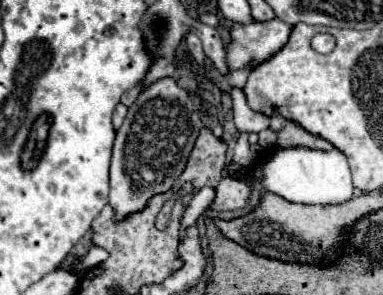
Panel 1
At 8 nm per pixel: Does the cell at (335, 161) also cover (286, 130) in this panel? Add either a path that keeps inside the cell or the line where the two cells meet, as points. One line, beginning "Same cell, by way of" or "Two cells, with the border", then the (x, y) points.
Two cells, with the border (273, 149), (290, 149), (295, 147), (306, 147), (307, 149), (316, 149), (319, 151), (329, 152), (331, 151), (331, 149), (334, 148)

